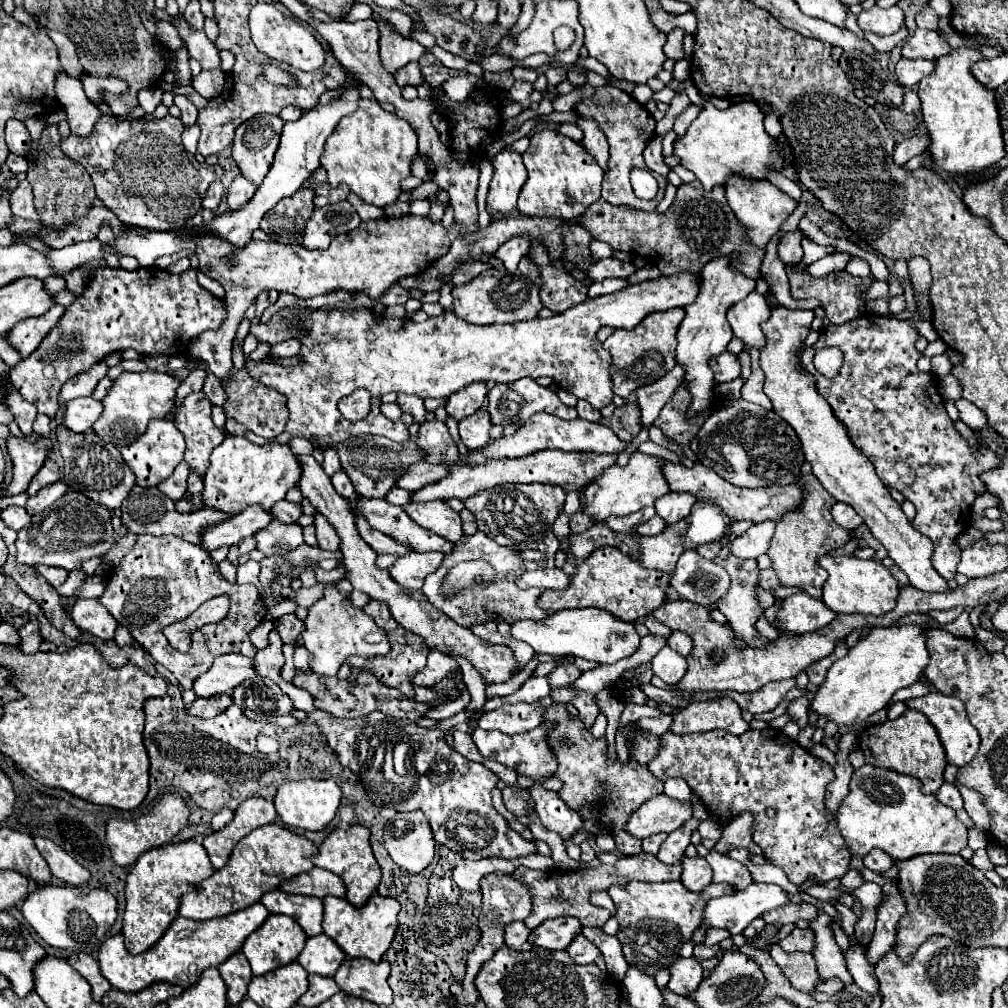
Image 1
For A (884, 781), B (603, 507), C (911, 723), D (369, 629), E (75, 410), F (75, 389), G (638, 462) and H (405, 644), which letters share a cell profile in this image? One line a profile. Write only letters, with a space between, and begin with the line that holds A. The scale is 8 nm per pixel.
A
B G
C
D
E
F
H

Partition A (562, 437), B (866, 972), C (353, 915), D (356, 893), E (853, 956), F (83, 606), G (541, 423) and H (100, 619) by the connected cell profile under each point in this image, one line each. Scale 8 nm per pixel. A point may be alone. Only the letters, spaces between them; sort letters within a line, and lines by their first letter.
A G
B E
C
D
F H

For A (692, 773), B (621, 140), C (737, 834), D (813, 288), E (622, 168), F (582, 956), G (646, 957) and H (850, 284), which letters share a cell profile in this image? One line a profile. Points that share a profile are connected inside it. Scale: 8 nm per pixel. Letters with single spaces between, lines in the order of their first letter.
A
B E
C
D H
F
G

